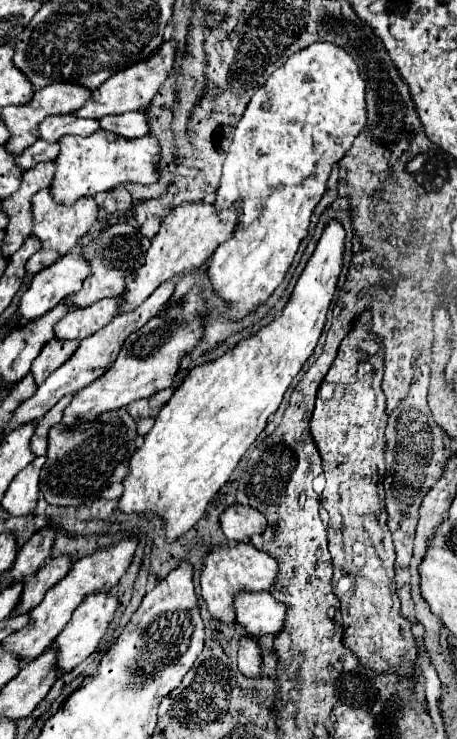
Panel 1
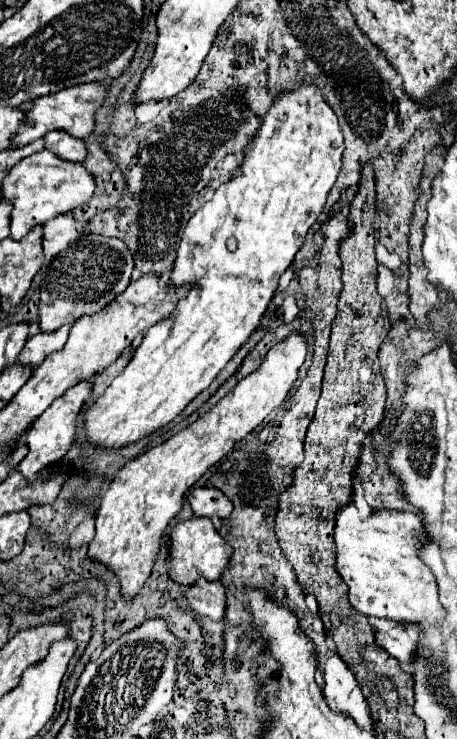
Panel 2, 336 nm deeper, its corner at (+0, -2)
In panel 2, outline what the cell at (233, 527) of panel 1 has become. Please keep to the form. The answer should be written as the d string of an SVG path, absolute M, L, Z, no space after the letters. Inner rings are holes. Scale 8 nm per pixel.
M210 486L192 488L188 494L188 502L194 516L228 518L232 512L232 502L220 490L210 488Z

